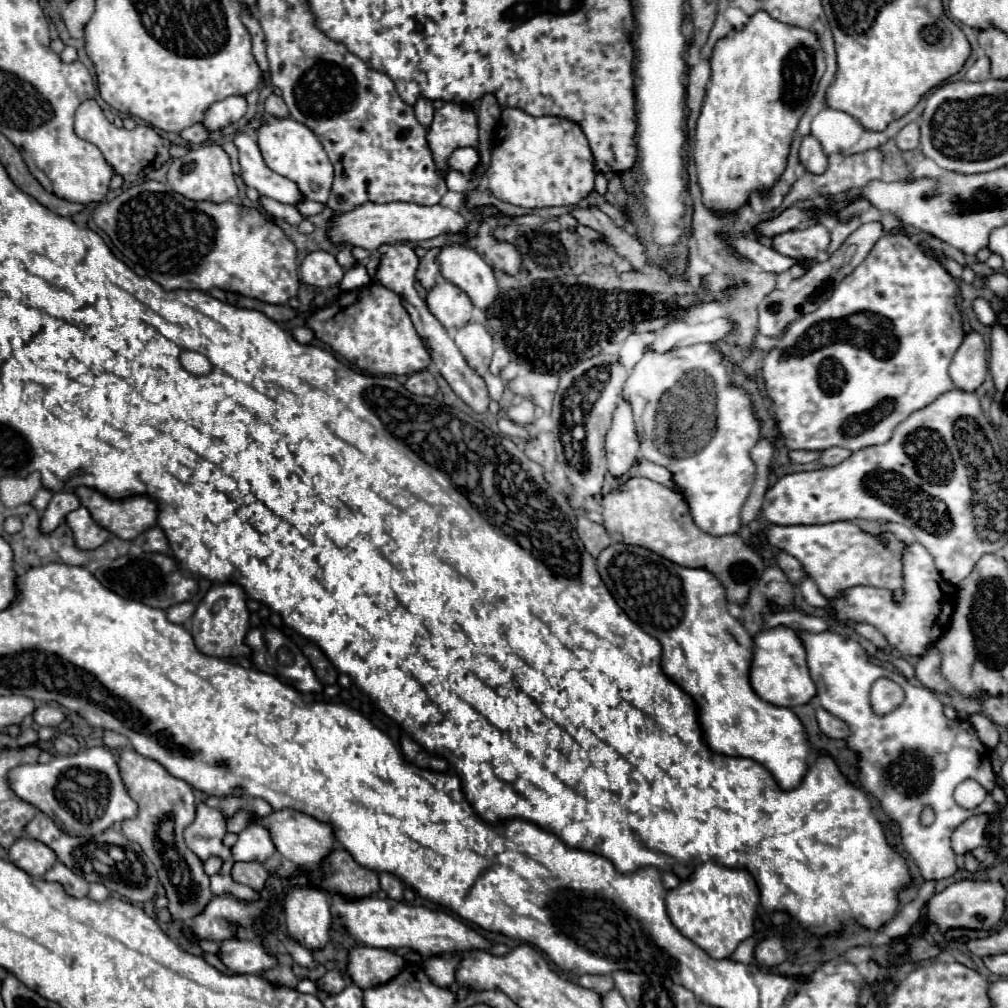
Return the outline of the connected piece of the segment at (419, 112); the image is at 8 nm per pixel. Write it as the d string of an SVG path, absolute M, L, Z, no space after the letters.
M417 99L417 103L413 107L415 107L415 115L417 115L419 123L425 125L425 127L429 127L429 123L433 119L433 111L435 111L433 103L429 99Z

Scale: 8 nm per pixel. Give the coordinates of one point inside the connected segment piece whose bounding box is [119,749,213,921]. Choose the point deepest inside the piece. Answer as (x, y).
(166, 804)

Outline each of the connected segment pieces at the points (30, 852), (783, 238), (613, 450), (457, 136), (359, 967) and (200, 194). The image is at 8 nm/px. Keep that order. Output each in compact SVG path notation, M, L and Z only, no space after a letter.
M31 837L17 839L9 849L9 859L35 879L43 877L57 863L55 851Z
M815 223L799 231L787 231L773 237L773 249L793 259L815 259L829 245L829 231Z
M623 397L615 407L611 429L607 433L607 465L611 475L621 477L635 465L639 453L639 435L631 415L631 403Z
M445 103L435 111L435 119L427 129L427 145L431 147L435 165L439 171L449 171L449 157L459 147L477 145L477 115L475 111L465 111L457 103Z
M359 945L349 953L347 973L361 989L371 989L395 979L403 965L405 961L389 949L371 949Z
M217 143L195 147L187 155L173 159L169 165L169 171L167 171L167 181L173 187L173 191L179 191L179 195L183 195L187 199L195 199L195 201L225 203L225 201L235 199L239 193L229 155Z

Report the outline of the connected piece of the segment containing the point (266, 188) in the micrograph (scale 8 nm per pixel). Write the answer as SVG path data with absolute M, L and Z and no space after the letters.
M241 133L235 137L233 141L239 149L239 165L241 165L241 179L245 181L247 187L257 189L263 197L271 197L279 203L287 203L287 205L297 205L303 201L303 193L299 191L299 187L271 171L259 151L259 145L255 143L255 137L249 133Z

